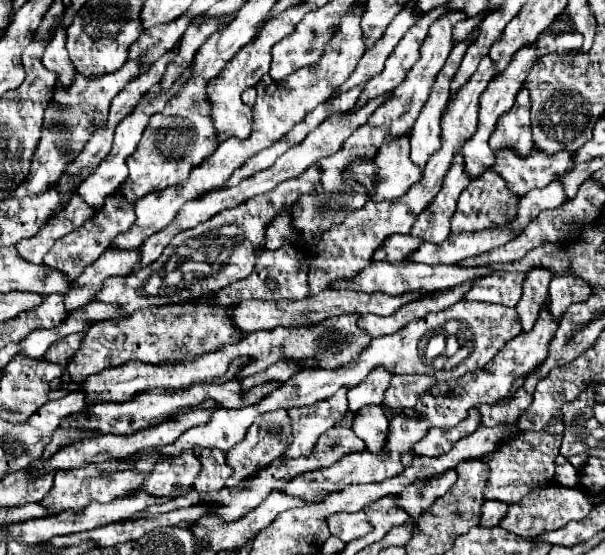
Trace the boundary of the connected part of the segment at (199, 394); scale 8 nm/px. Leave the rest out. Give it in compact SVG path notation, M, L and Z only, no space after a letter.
M227 381L223 385L213 385L213 383L197 383L191 385L187 389L171 389L171 391L149 391L149 393L137 393L133 395L129 401L105 401L101 405L93 405L89 411L81 411L75 417L79 419L79 425L85 429L101 429L103 433L133 433L141 427L149 427L149 425L157 425L161 423L161 417L165 417L165 413L177 413L181 409L193 407L193 405L201 405L201 401L217 401L221 407L245 407L251 403L257 403L259 399L263 399L265 395L269 395L275 387L279 385L259 385L257 389L249 389L249 393L245 393L245 397L241 397L241 383L239 381Z

